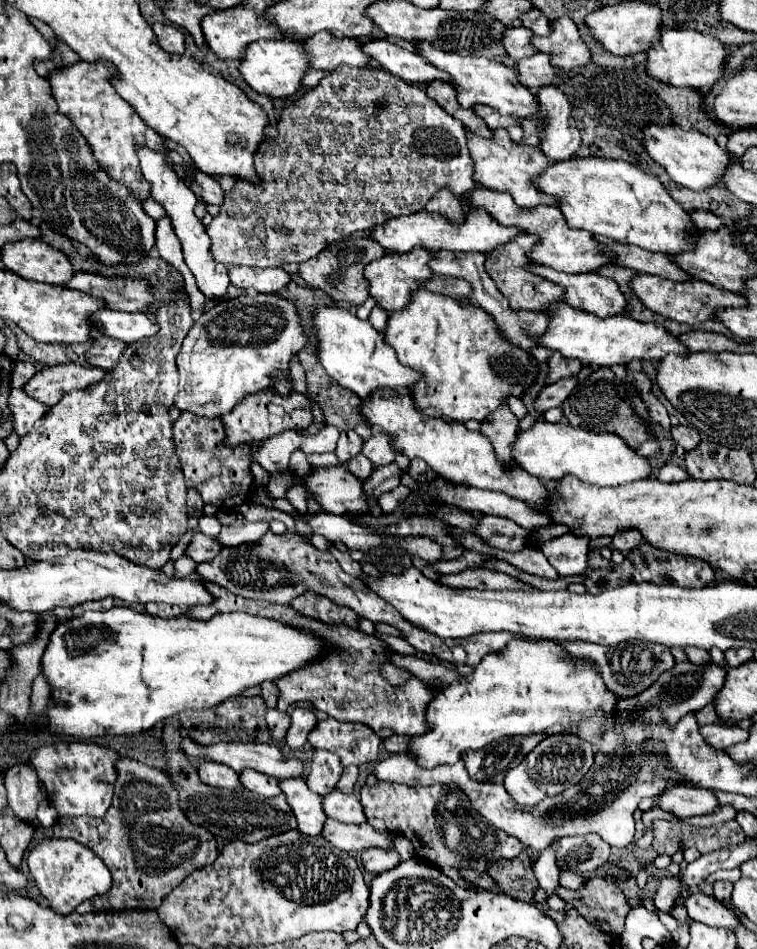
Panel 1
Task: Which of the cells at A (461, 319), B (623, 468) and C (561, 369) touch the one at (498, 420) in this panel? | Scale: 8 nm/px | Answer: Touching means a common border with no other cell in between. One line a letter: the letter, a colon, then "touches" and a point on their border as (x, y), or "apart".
A: touches (493, 412)
B: touches (512, 445)
C: apart

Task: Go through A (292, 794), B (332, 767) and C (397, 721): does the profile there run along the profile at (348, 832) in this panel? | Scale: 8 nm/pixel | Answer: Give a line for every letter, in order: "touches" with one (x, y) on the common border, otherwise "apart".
A: touches (323, 826)
B: apart
C: apart

